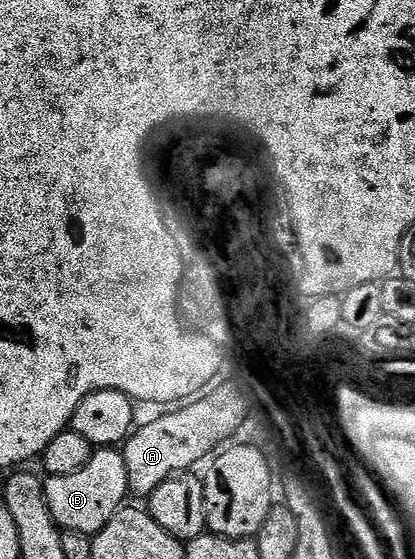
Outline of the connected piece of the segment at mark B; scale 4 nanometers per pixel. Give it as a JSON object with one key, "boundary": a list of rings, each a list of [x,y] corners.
{"boundary":[[[115,447],[96,448],[89,463],[85,463],[77,475],[47,477],[45,492],[51,517],[60,530],[88,535],[100,533],[109,522],[116,520],[118,513],[115,512],[129,497],[127,468],[122,452]]]}

